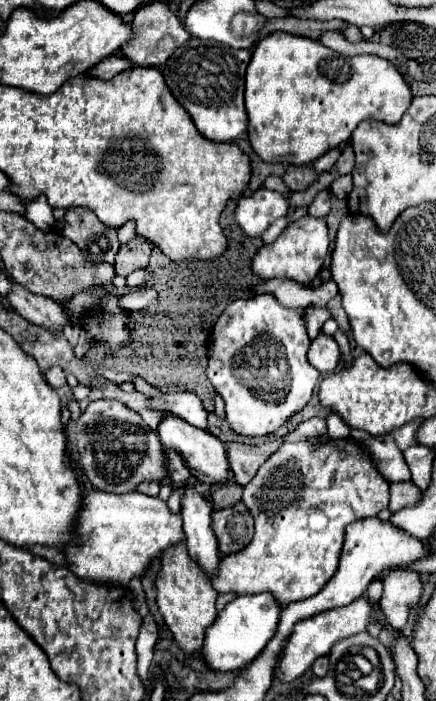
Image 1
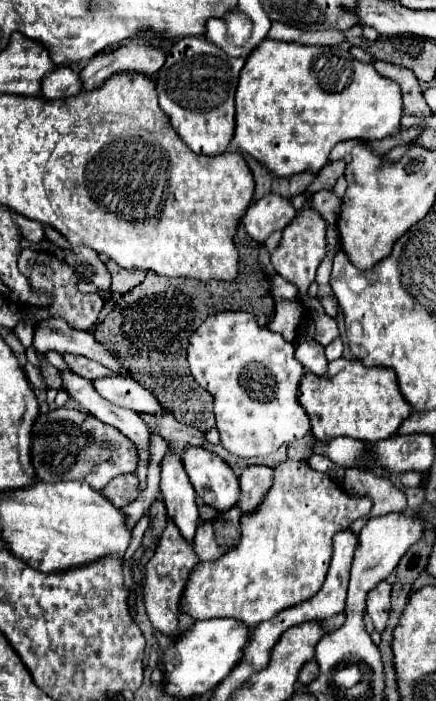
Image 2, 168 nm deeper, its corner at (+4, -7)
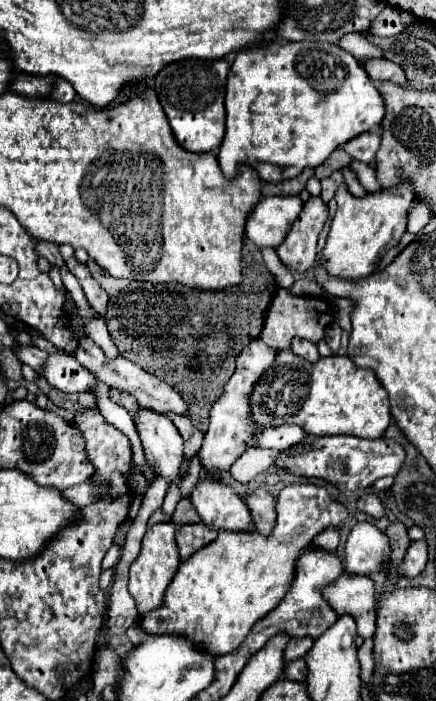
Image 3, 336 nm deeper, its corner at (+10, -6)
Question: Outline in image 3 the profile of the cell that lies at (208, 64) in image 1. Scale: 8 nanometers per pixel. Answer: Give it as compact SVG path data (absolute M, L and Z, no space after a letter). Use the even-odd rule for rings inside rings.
M186 58L166 64L154 78L154 92L168 116L168 122L182 148L190 152L212 152L216 154L224 138L224 90L230 64L224 58L202 60Z

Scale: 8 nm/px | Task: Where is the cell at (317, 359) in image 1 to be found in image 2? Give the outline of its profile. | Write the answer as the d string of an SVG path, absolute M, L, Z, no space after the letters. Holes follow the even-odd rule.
M302 339L296 345L296 359L304 365L306 371L314 375L324 375L324 371L328 369L324 347L314 339Z

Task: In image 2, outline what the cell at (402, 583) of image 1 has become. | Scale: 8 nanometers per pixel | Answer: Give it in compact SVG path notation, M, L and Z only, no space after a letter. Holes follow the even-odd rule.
M386 581L378 583L370 593L368 593L368 599L366 599L366 605L368 605L368 615L370 619L374 621L374 627L378 633L384 631L386 627L386 621L388 621L388 611L390 611L390 585Z

